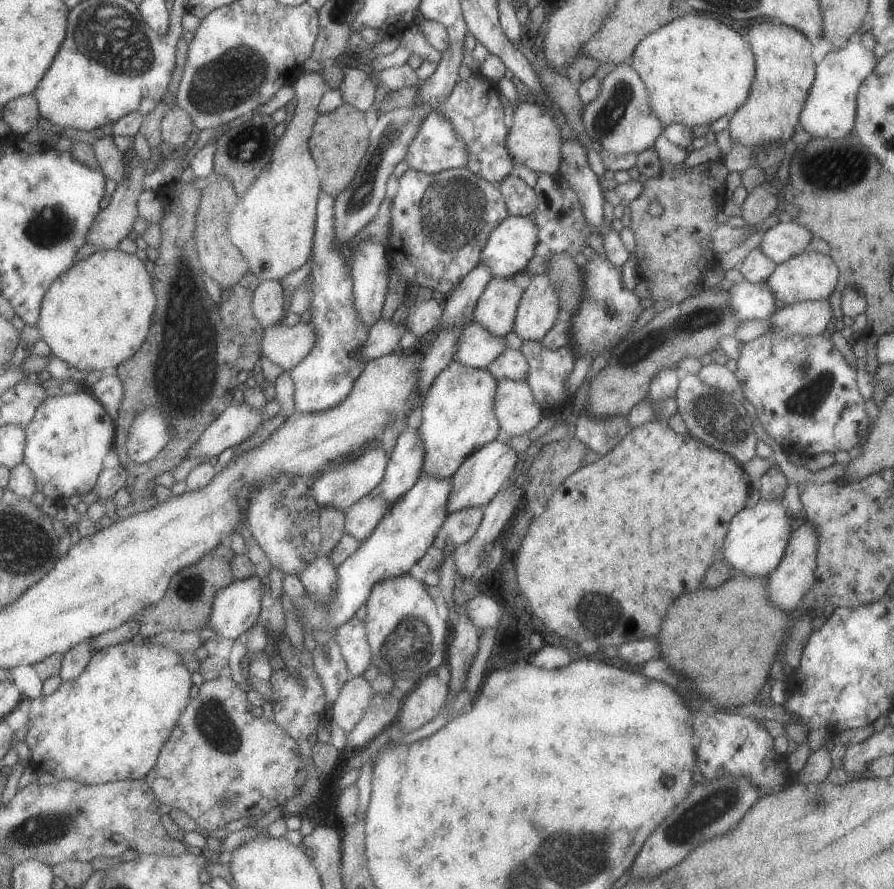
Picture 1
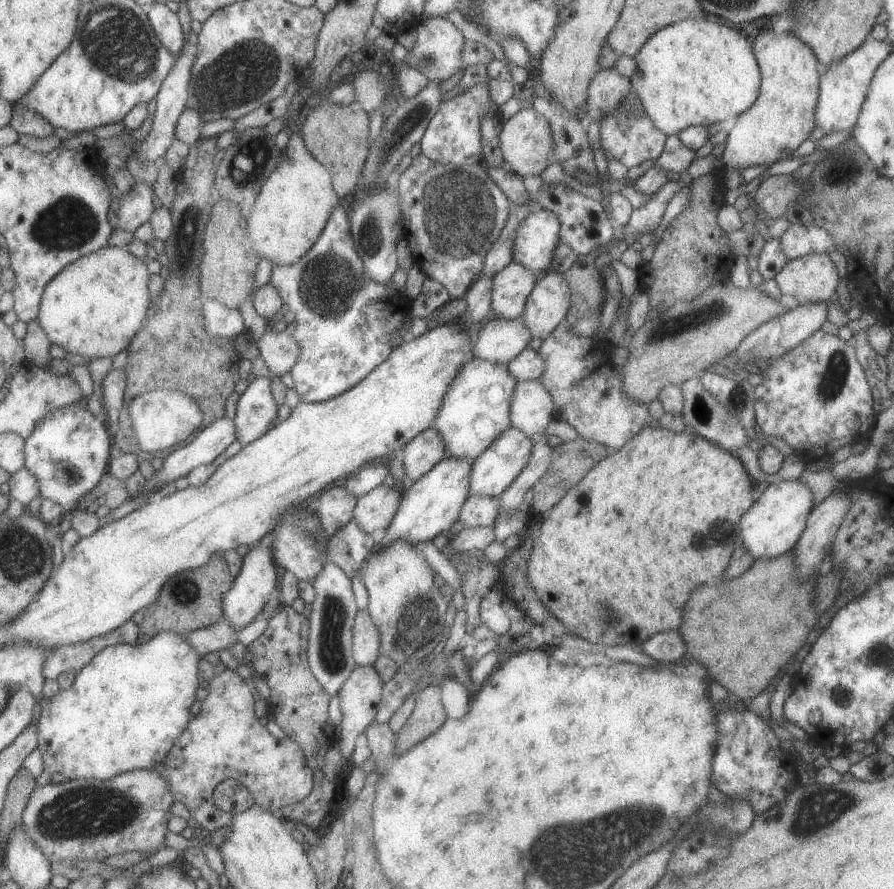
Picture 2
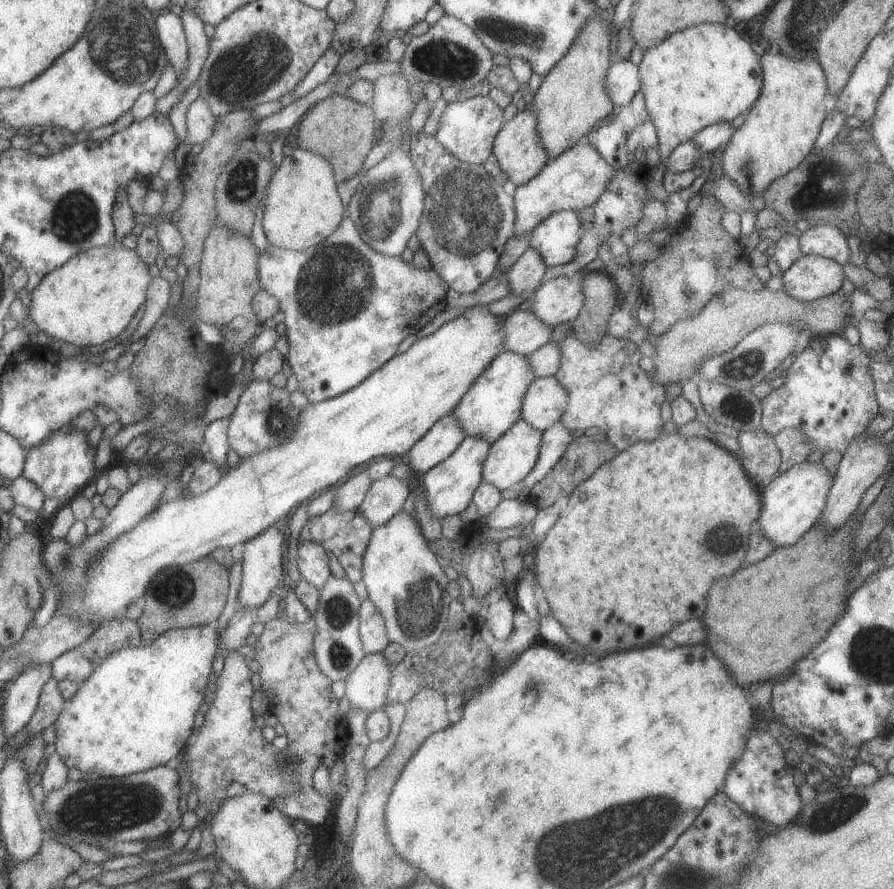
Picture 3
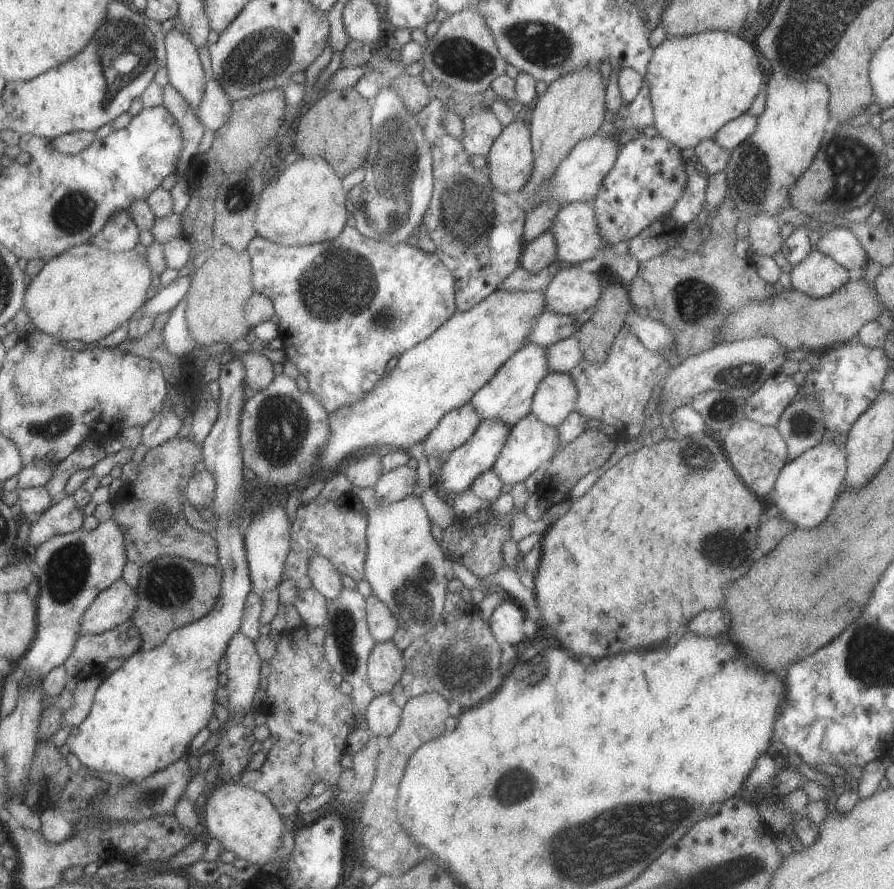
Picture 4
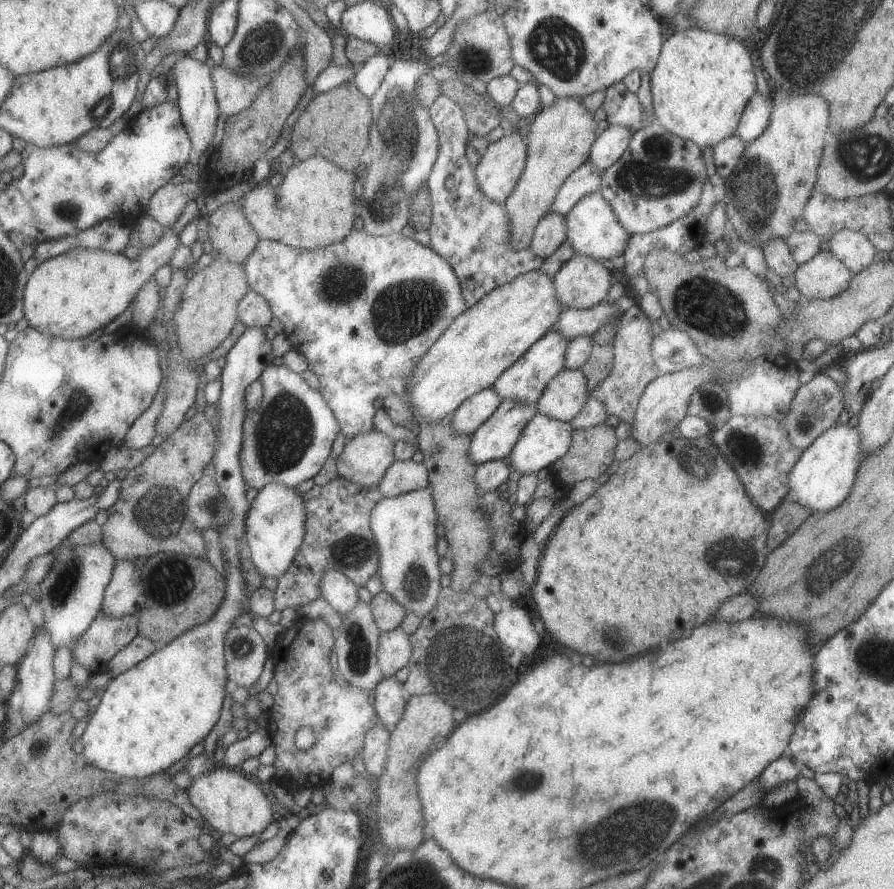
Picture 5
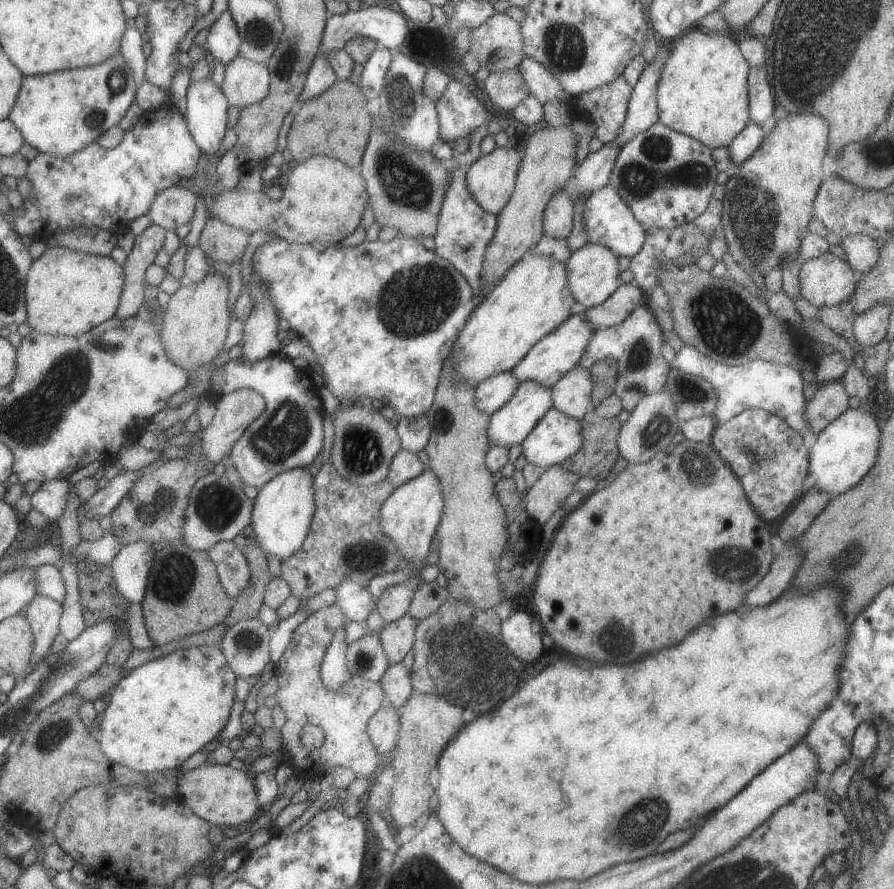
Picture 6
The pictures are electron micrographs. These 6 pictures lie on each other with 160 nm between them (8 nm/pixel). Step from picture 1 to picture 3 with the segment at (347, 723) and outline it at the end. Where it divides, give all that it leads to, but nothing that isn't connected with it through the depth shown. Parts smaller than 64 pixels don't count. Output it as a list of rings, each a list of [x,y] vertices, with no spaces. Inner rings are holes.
[[[383,653],[366,654],[344,680],[344,696],[349,706],[368,712],[383,708],[392,666]]]

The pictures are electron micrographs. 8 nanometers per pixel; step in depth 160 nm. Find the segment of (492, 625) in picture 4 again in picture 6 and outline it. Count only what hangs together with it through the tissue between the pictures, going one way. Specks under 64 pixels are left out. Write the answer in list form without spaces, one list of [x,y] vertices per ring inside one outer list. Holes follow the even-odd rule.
[[[521,610],[500,623],[502,641],[513,655],[523,662],[533,662],[543,652],[541,632],[531,632],[531,616]]]

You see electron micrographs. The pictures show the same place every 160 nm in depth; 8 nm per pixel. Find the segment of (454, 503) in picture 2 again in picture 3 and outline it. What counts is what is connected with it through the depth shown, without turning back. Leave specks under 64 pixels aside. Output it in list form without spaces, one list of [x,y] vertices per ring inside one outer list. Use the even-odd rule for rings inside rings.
[[[467,437],[445,460],[438,462],[433,468],[425,471],[418,478],[423,485],[430,513],[441,521],[449,515],[458,515],[472,501],[474,488],[482,481],[482,464],[487,458],[490,442],[483,437]]]

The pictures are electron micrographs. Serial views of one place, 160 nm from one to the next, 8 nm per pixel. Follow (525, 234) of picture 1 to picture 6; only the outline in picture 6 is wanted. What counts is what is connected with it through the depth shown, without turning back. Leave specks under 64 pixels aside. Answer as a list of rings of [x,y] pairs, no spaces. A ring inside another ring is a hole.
[[[609,183],[590,192],[589,198],[584,202],[582,221],[586,228],[588,242],[606,246],[618,257],[631,258],[641,250],[645,240],[642,224],[636,220],[629,206],[625,204],[615,187]]]

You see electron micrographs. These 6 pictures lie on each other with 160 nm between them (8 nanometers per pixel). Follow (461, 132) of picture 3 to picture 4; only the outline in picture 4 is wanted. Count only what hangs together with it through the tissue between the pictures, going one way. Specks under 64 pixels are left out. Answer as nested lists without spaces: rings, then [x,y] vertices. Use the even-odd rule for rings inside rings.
[[[488,106],[461,119],[464,136],[458,140],[468,156],[485,157],[493,141],[501,134],[502,126]]]

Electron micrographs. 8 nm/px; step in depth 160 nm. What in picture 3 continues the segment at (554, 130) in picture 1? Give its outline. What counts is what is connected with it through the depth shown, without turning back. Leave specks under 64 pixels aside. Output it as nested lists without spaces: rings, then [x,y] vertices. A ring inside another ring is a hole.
[[[530,106],[515,115],[508,121],[504,121],[497,131],[492,144],[492,153],[501,172],[506,176],[509,184],[516,187],[533,178],[549,161],[544,148],[536,139],[536,116],[531,113]]]

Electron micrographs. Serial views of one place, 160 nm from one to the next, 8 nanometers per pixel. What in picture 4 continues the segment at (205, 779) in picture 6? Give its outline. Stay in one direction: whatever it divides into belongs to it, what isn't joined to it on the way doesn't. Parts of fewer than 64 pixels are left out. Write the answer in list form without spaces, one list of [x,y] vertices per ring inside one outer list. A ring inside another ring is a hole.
[[[236,780],[224,781],[207,796],[206,829],[213,838],[220,842],[224,850],[233,852],[235,858],[257,864],[260,868],[263,864],[270,862],[270,858],[275,854],[280,843],[283,822],[275,809],[272,801],[259,791],[254,791],[251,787],[241,786]]]

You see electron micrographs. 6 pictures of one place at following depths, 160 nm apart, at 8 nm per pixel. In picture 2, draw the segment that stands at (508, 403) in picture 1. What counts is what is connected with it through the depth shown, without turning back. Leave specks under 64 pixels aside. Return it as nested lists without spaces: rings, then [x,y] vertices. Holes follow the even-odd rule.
[[[539,379],[517,381],[510,400],[510,424],[528,437],[543,432],[555,417],[553,399]]]

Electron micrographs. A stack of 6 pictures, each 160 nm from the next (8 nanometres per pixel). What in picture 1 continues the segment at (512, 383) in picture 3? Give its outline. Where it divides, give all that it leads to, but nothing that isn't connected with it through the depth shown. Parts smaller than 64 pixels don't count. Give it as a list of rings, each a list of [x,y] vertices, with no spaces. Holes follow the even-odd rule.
[[[455,360],[433,379],[417,410],[421,417],[417,430],[424,448],[422,474],[451,477],[470,454],[496,438],[500,429],[493,412],[496,382],[487,369],[471,368]]]

